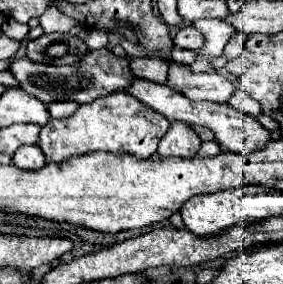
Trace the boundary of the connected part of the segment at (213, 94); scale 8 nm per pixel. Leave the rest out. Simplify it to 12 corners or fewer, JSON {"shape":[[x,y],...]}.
{"shape":[[171,62],[167,86],[189,100],[227,104],[235,86],[217,72]]}

